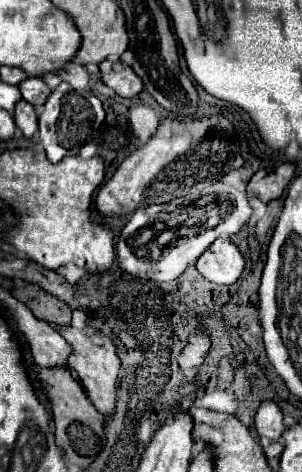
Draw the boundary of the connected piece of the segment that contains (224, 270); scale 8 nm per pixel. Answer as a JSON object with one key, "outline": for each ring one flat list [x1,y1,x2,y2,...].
{"outline":[[217,239,197,261,199,273,213,283,233,285,239,281,245,257,231,239]]}

